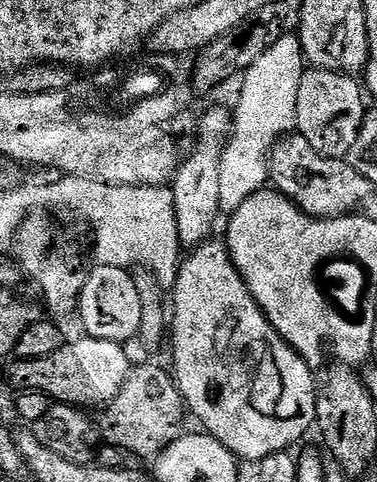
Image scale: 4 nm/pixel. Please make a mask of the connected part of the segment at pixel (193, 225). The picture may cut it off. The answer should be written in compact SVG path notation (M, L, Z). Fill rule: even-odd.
M209 111L201 119L201 128L197 131L197 148L189 160L182 162L173 176L171 190L175 197L175 211L179 225L179 237L182 248L200 247L210 238L213 226L217 223L217 215L222 214L219 205L219 161L221 152L225 149L226 140L213 138L217 135L217 115ZM213 147L215 151L213 151Z

